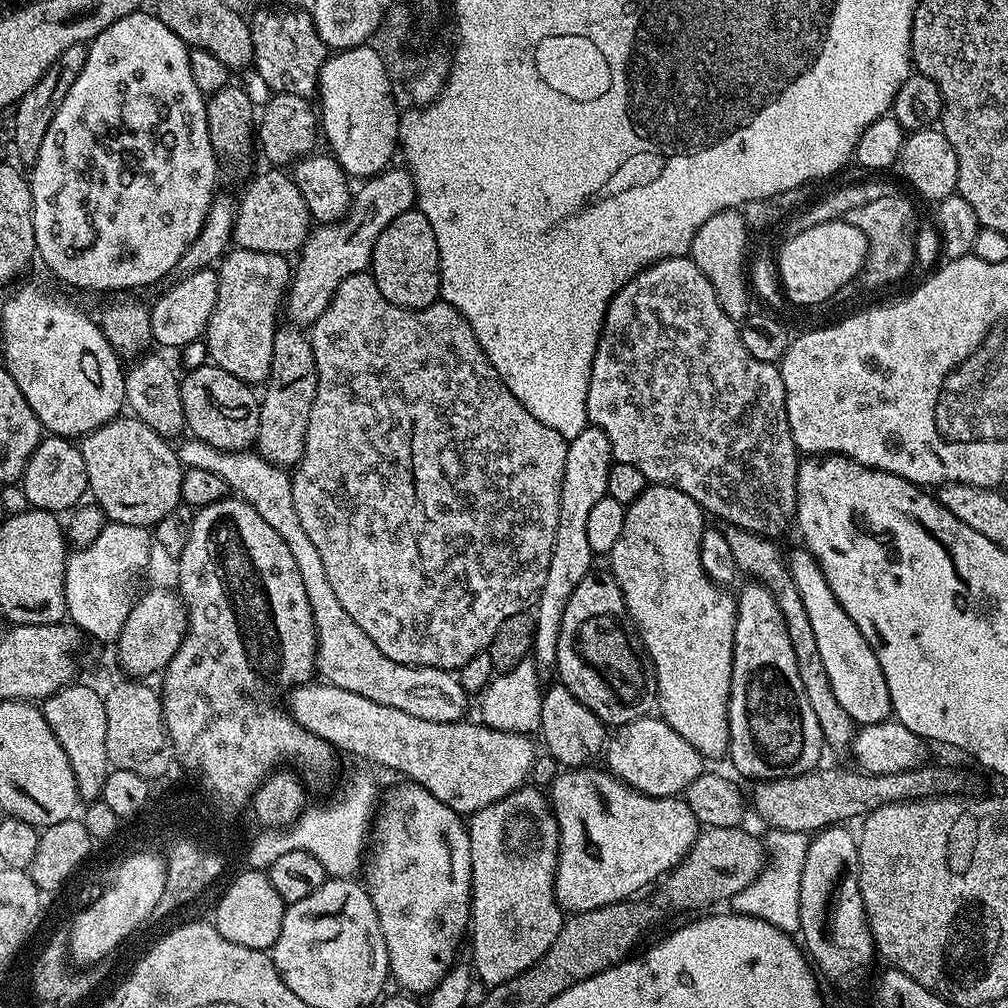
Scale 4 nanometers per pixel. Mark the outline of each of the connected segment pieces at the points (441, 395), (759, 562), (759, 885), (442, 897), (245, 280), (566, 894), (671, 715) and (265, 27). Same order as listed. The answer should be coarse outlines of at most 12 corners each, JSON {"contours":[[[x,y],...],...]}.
{"contours":[[[350,274],[294,510],[390,662],[546,586],[568,441]],[[723,529],[740,572],[776,596],[798,678],[829,745],[858,725],[842,710],[785,553],[775,539]],[[769,829],[757,879],[732,896],[741,916],[799,933],[810,838]],[[403,782],[362,880],[388,970],[431,993],[472,918],[461,813]],[[288,256],[219,261],[208,360],[249,385],[272,371]],[[561,771],[556,900],[631,901],[702,831],[680,796]],[[649,483],[610,571],[659,715],[727,753],[736,602],[702,570],[706,513]],[[311,11],[250,16],[255,75],[315,97],[330,50]]]}

